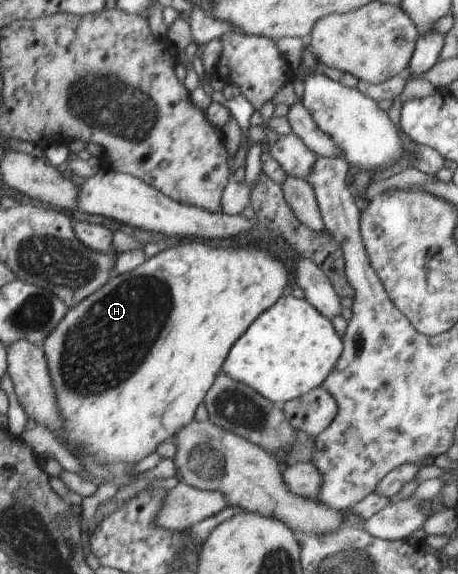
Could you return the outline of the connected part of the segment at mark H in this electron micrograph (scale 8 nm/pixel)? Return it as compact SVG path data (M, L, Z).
M202 239L189 241L181 240L175 247L170 247L155 257L147 259L136 270L120 275L114 275L103 287L100 287L94 294L88 295L81 303L68 310L58 328L43 342L43 347L49 360L51 378L54 380L56 398L59 401L59 408L66 417L66 431L55 433L56 439L64 445L74 456L74 453L81 451L86 457L95 457L100 465L113 463L135 465L146 456L154 454L162 442L173 441L178 431L188 426L194 420L194 414L198 406L206 403L208 391L215 383L218 372L223 370L225 360L230 356L232 348L242 338L242 335L260 318L262 312L272 308L284 294L284 284L288 278L288 271L284 264L274 258L272 254L266 254L264 250L222 250L214 248L219 242L208 242Z

